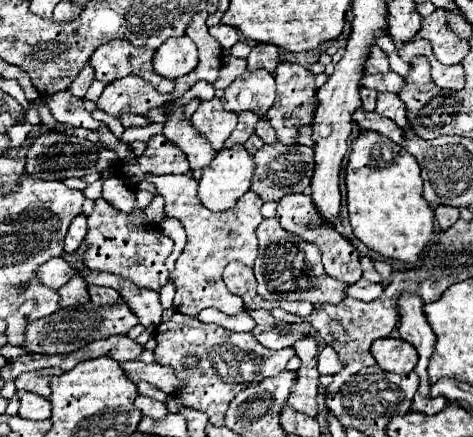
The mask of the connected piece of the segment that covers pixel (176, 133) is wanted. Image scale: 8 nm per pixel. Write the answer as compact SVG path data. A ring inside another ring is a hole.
M170 106L166 110L168 118L164 122L164 130L162 134L178 144L178 148L182 148L190 160L192 170L194 168L204 168L212 162L212 158L216 156L216 150L210 146L210 142L190 124L190 118L186 118L184 108L182 106Z

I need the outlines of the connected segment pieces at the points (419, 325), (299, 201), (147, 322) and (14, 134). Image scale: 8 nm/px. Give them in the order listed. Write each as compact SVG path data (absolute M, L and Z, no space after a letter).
M402 292L400 298L398 298L398 316L400 316L398 332L400 332L400 338L410 342L418 350L418 354L420 354L420 360L418 360L414 372L420 376L418 392L422 396L426 396L430 392L426 364L428 364L430 354L434 350L436 336L434 336L430 324L426 322L422 306L424 306L424 302L416 294L412 294L412 292Z
M288 194L278 202L278 214L276 214L278 222L282 224L284 230L288 230L290 234L296 234L300 238L304 238L306 242L312 242L320 248L322 252L322 264L328 276L344 282L344 284L354 284L362 278L362 270L360 270L360 256L356 252L356 248L336 232L336 228L330 228L328 224L322 224L322 218L318 216L318 212L314 212L314 204L310 200L308 194Z
M64 253L64 260L80 274L84 276L84 280L88 284L94 286L110 286L114 290L120 292L122 300L128 304L128 308L140 318L140 324L150 328L150 326L158 326L160 318L162 318L162 306L160 306L160 296L154 290L146 290L146 288L138 288L136 284L132 284L128 278L120 278L116 274L108 274L108 272L94 272L88 270L76 254Z
M28 122L14 124L14 126L8 130L8 136L10 136L10 140L12 140L12 146L10 146L10 148L18 148L18 144L22 144L30 132L32 132L32 124L28 124Z

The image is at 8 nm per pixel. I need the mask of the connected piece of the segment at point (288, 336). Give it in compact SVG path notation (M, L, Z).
M248 310L248 314L254 318L256 326L252 328L252 336L270 350L280 350L292 346L302 336L308 336L312 332L312 326L308 322L302 324L286 324L278 322L268 310Z

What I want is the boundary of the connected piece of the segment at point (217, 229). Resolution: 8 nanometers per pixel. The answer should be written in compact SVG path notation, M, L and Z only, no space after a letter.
M146 176L146 180L152 182L164 198L166 216L180 220L188 234L186 250L180 254L180 258L176 260L176 270L170 274L170 282L176 286L174 308L188 316L196 316L200 310L208 306L214 306L230 316L240 314L244 310L244 302L226 288L226 284L222 282L222 272L226 264L232 260L253 267L258 256L256 228L264 220L260 214L260 206L264 202L254 192L246 192L246 196L238 202L238 208L234 208L234 212L210 212L196 196L198 182L194 178Z

